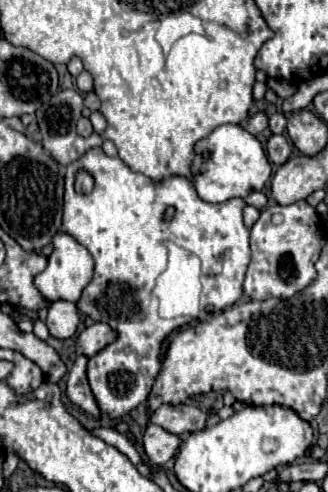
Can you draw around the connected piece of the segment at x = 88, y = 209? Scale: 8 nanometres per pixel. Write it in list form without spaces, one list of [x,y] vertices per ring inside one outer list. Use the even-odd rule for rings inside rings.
[[[92,148],[80,160],[74,160],[66,166],[66,184],[64,184],[64,220],[62,230],[74,236],[94,258],[94,276],[84,288],[80,300],[76,302],[78,310],[90,316],[96,322],[106,322],[114,332],[116,340],[104,346],[96,356],[88,358],[88,382],[96,396],[96,402],[104,414],[110,418],[122,418],[124,414],[132,412],[138,404],[148,398],[148,392],[160,372],[162,364],[162,344],[168,334],[184,324],[186,318],[160,318],[158,316],[158,298],[152,294],[156,278],[166,270],[166,242],[176,244],[198,244],[198,258],[202,262],[202,298],[200,306],[214,304],[214,310],[224,310],[232,306],[242,296],[242,282],[250,262],[250,248],[248,248],[248,228],[242,222],[242,208],[246,202],[242,198],[226,200],[224,204],[208,204],[198,198],[194,184],[186,176],[170,176],[166,180],[148,180],[148,176],[132,172],[118,156],[106,156],[102,148]],[[76,170],[88,170],[96,184],[92,194],[76,194],[74,190],[74,174]],[[168,206],[176,208],[176,216],[166,222],[162,218]]]

